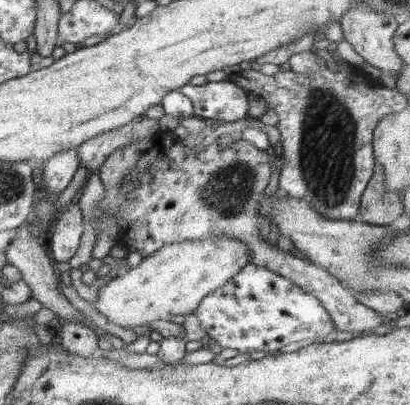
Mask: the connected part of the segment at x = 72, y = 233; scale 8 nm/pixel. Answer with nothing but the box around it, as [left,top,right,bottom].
[49,203,83,263]

